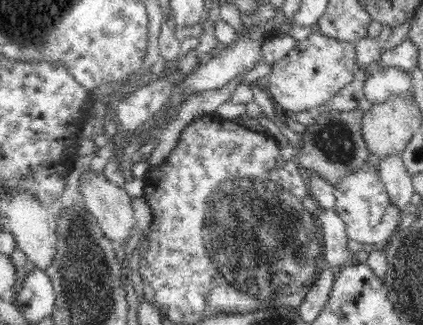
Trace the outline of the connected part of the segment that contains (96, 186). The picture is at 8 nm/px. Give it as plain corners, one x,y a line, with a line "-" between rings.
90,168
83,171
78,188
82,203
98,221
105,237
117,246
124,246
129,241
133,229
135,229
135,217
133,216
133,205
131,204
132,197
125,191
125,188
105,178
103,172
92,174

